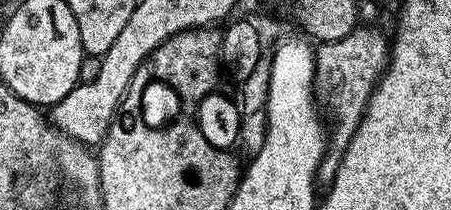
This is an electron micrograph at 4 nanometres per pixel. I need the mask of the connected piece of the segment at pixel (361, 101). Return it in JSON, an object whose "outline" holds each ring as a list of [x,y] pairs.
{"outline":[[[357,26],[350,34],[346,34],[346,38],[338,38],[338,42],[320,44],[315,53],[314,96],[323,107],[325,104],[332,111],[328,150],[324,153],[316,171],[317,185],[331,186],[334,182],[338,166],[342,166],[342,158],[350,146],[350,138],[354,138],[354,130],[358,130],[362,122],[372,91],[388,66],[389,37],[387,35],[384,37],[378,29],[372,27],[376,26]]]}

